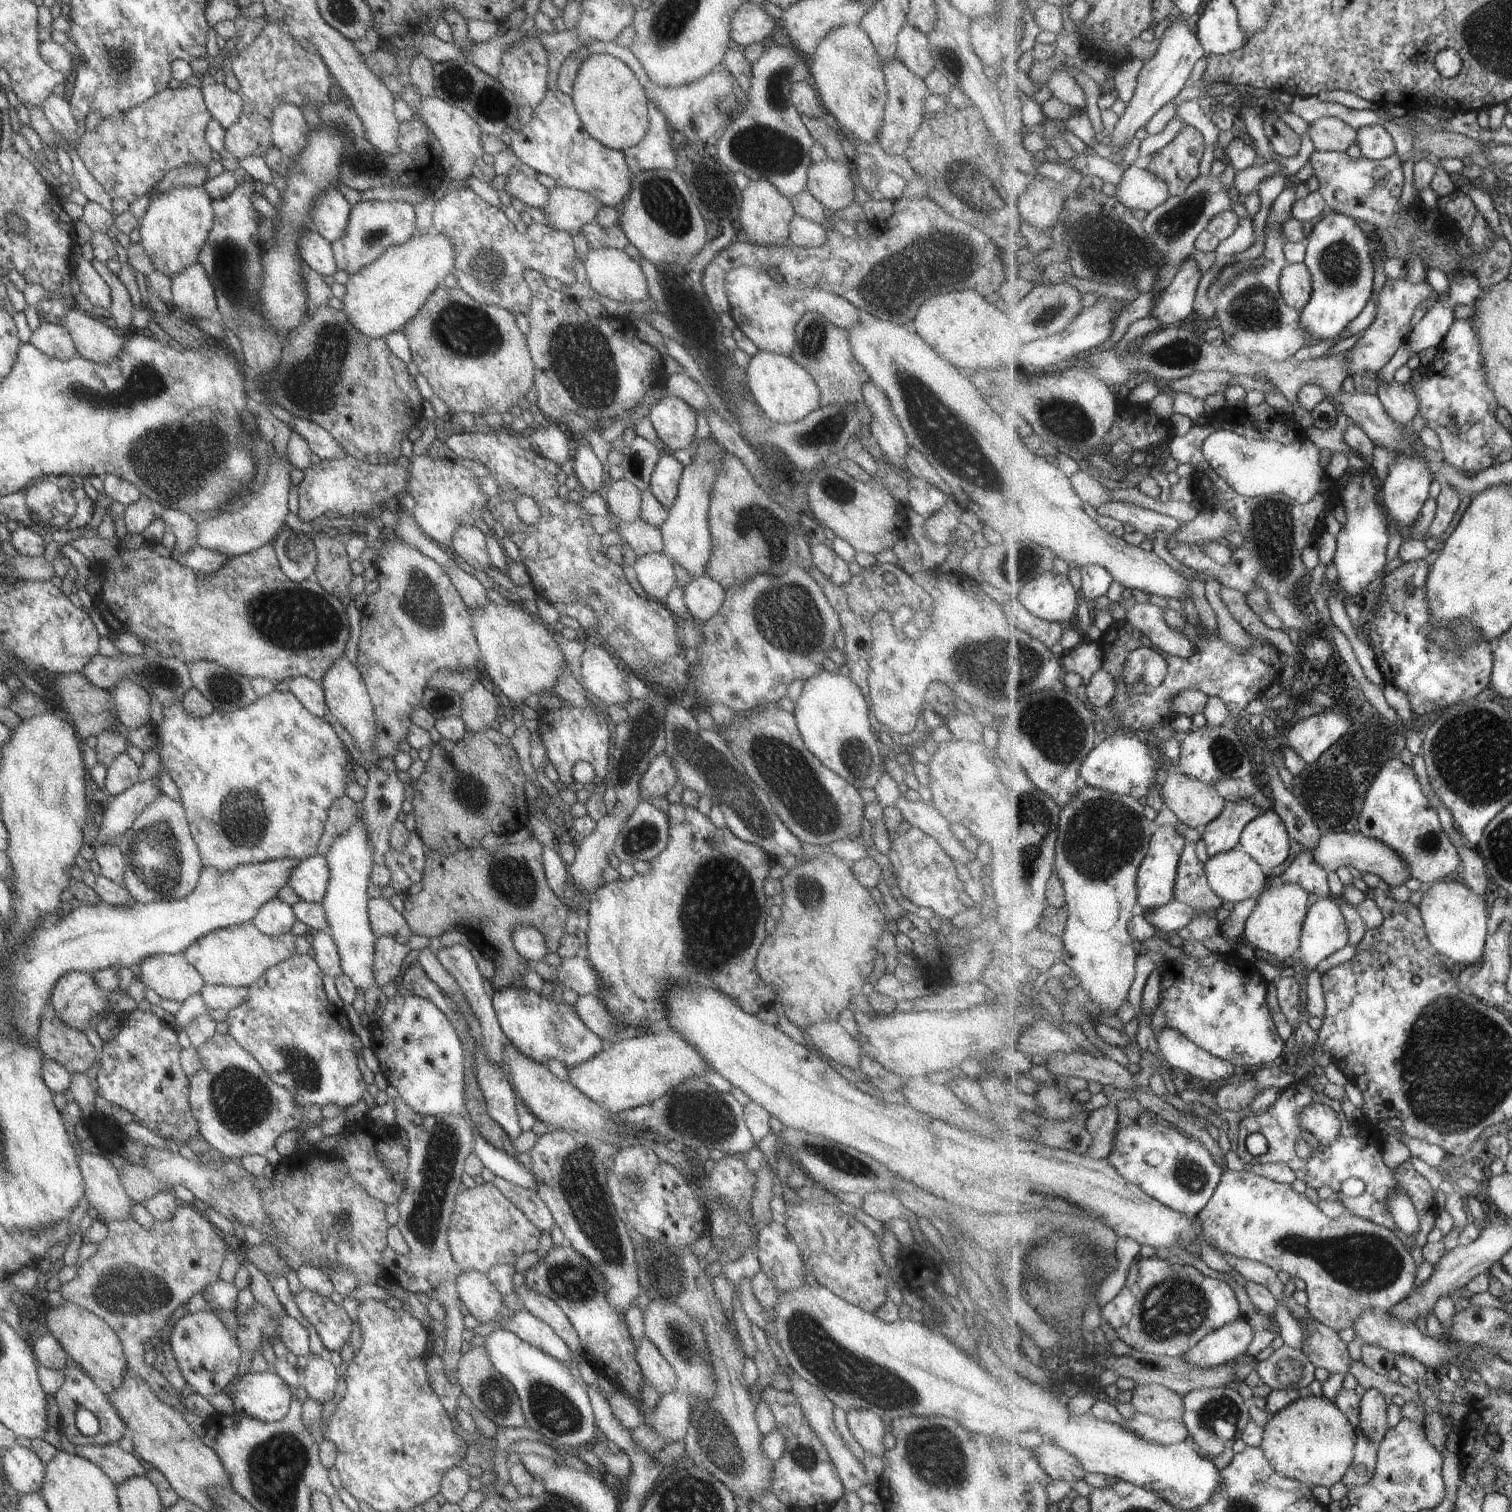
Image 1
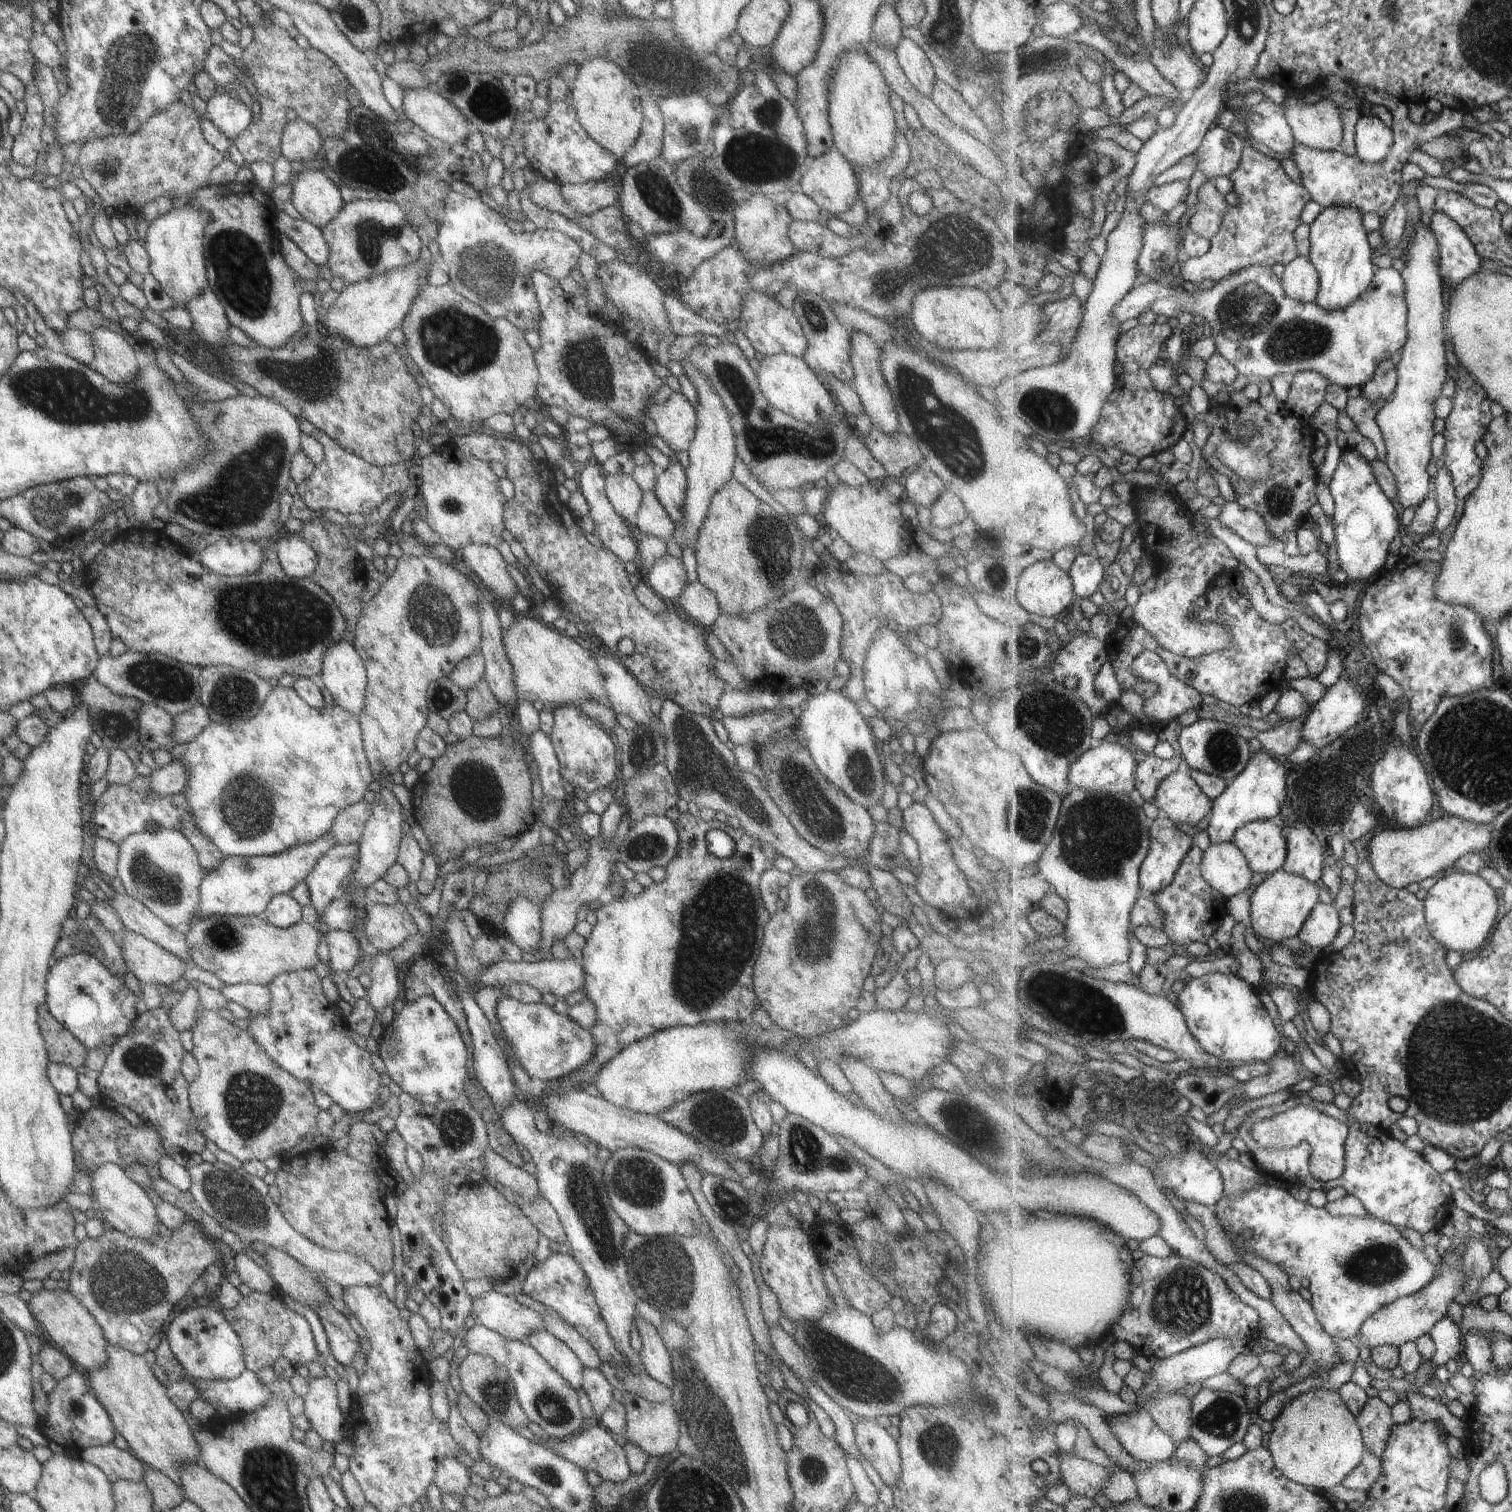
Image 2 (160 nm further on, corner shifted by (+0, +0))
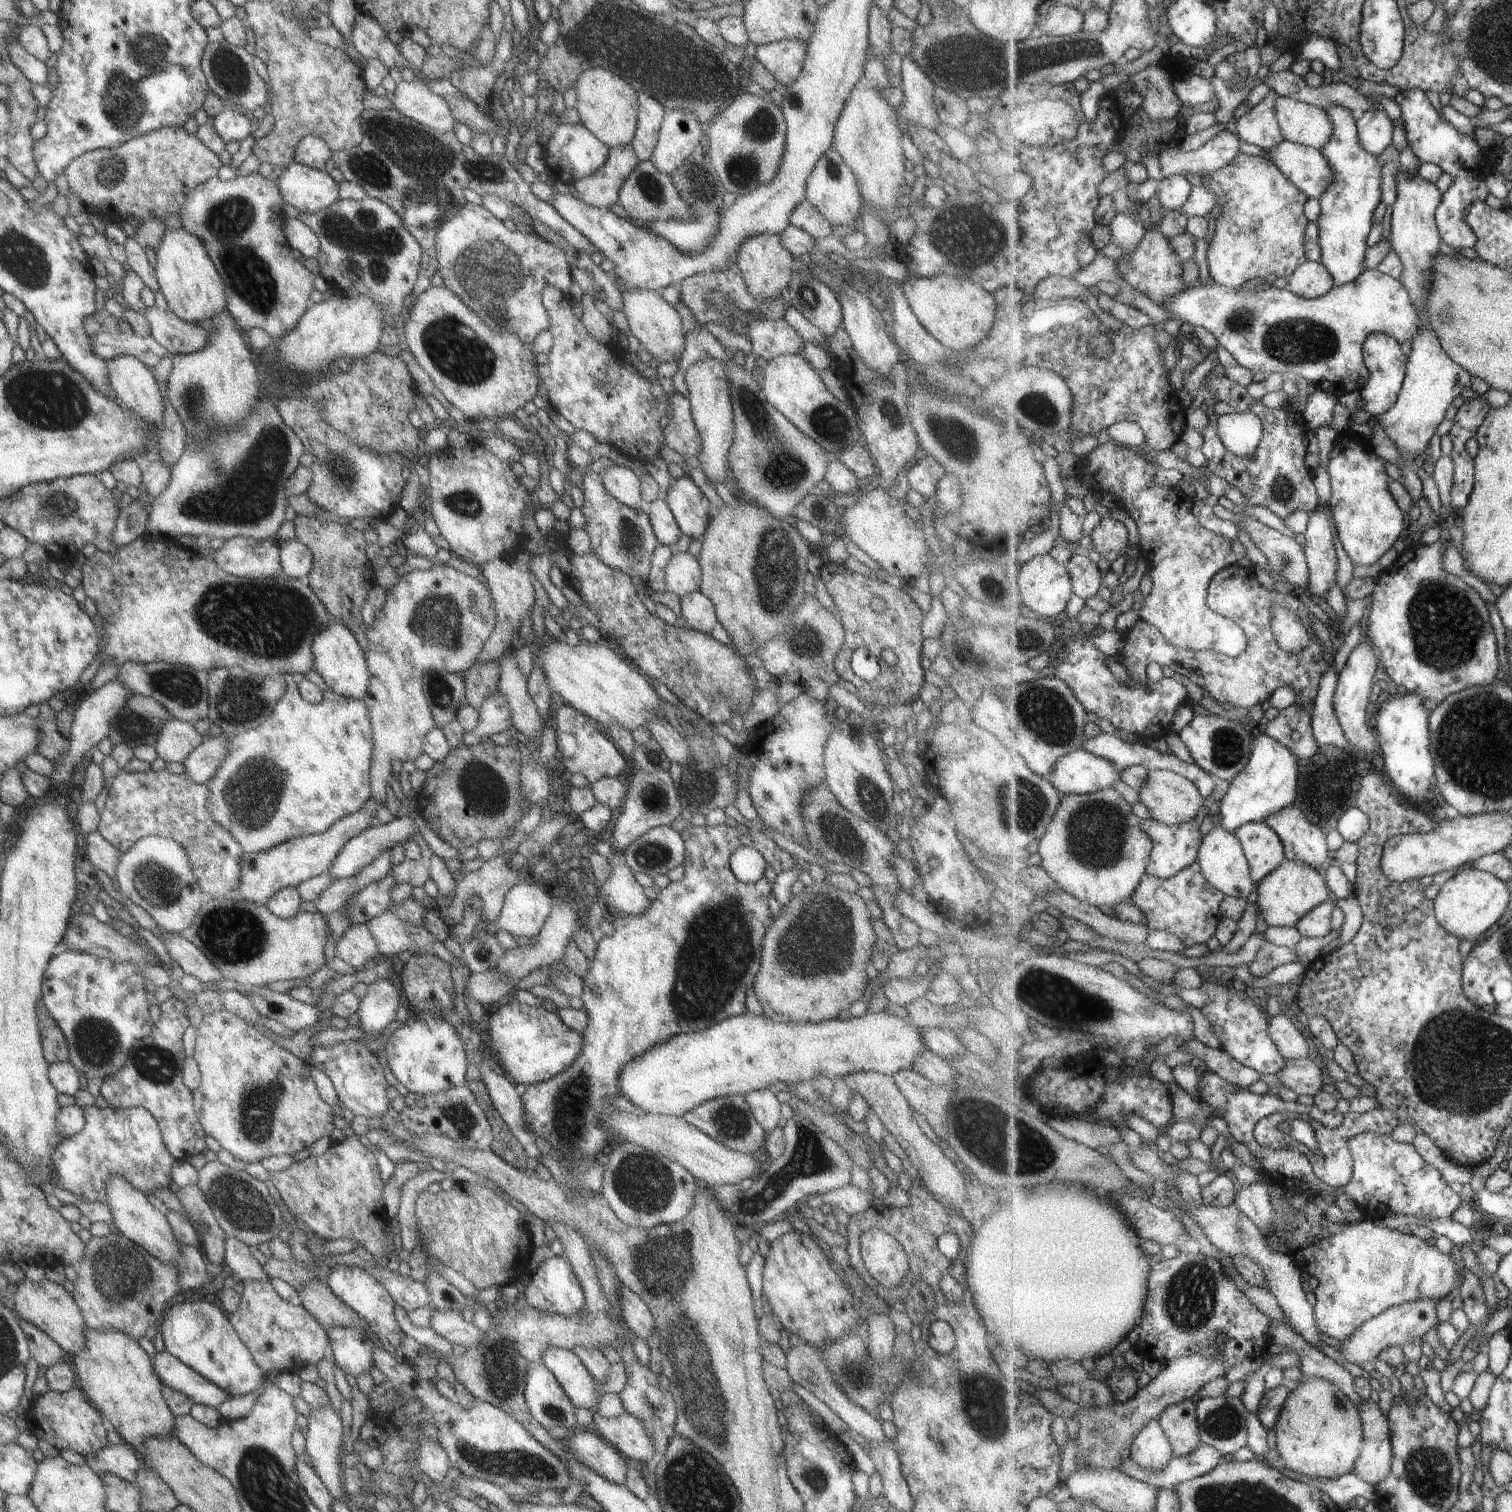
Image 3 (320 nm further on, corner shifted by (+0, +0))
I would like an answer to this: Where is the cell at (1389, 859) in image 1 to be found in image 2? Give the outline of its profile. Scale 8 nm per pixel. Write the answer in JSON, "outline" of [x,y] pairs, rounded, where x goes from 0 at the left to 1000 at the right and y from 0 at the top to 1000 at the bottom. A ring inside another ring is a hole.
{"outline":[[[956,539],[946,544],[931,548],[920,548],[908,552],[905,558],[905,569],[907,570],[910,577],[923,588],[929,588],[933,583],[940,583],[946,579],[952,579],[958,577],[964,569],[974,563],[983,563],[987,557],[987,544],[981,545],[962,539]]]}

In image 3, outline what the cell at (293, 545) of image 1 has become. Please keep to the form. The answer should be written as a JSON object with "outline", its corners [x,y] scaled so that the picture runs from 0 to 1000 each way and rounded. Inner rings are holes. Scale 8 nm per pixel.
{"outline":[[[195,356],[183,359],[186,380],[198,383],[204,380],[207,368],[206,364]]]}

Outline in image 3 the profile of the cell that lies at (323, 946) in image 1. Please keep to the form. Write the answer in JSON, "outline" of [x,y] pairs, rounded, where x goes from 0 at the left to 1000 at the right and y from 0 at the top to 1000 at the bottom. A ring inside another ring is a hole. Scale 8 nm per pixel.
{"outline":[[[235,610],[221,624],[221,632],[226,634],[234,642],[239,642],[243,636],[250,632],[248,622],[242,610]]]}

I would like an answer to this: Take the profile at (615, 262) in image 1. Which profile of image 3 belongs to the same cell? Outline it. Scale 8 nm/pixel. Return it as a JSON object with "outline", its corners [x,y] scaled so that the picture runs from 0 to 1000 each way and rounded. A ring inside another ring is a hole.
{"outline":[[[418,191],[417,192],[411,192],[409,197],[411,198],[411,206],[415,211],[416,216],[416,220],[419,222],[421,226],[423,226],[423,230],[429,233],[432,238],[438,239],[448,239],[450,234],[452,231],[452,218],[450,214],[450,209],[448,206],[442,200],[440,200],[437,196],[435,192],[429,192],[425,191]]]}

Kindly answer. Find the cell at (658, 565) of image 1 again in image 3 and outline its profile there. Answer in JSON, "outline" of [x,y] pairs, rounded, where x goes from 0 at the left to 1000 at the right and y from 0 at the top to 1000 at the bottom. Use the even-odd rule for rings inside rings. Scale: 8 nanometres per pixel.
{"outline":[[[454,364],[445,365],[438,376],[440,390],[449,395],[462,390],[463,386],[463,374],[461,370]]]}

